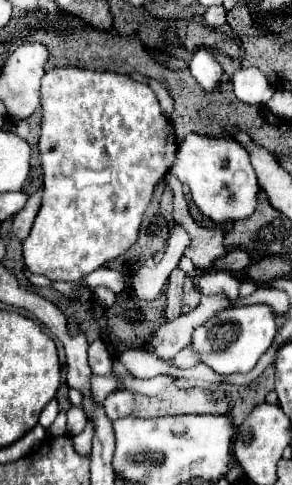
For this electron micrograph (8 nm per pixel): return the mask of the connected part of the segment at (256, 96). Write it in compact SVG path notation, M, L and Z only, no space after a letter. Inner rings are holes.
M256 67L238 69L232 77L232 85L234 85L234 95L242 103L250 103L250 105L264 105L274 95L274 87L268 83L264 73Z

